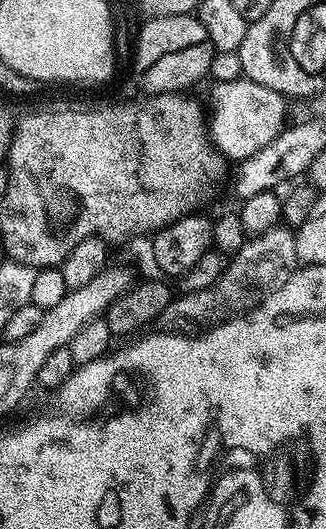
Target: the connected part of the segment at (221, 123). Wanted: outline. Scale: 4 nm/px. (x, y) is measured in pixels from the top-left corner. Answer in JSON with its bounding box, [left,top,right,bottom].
[209,77,288,161]

